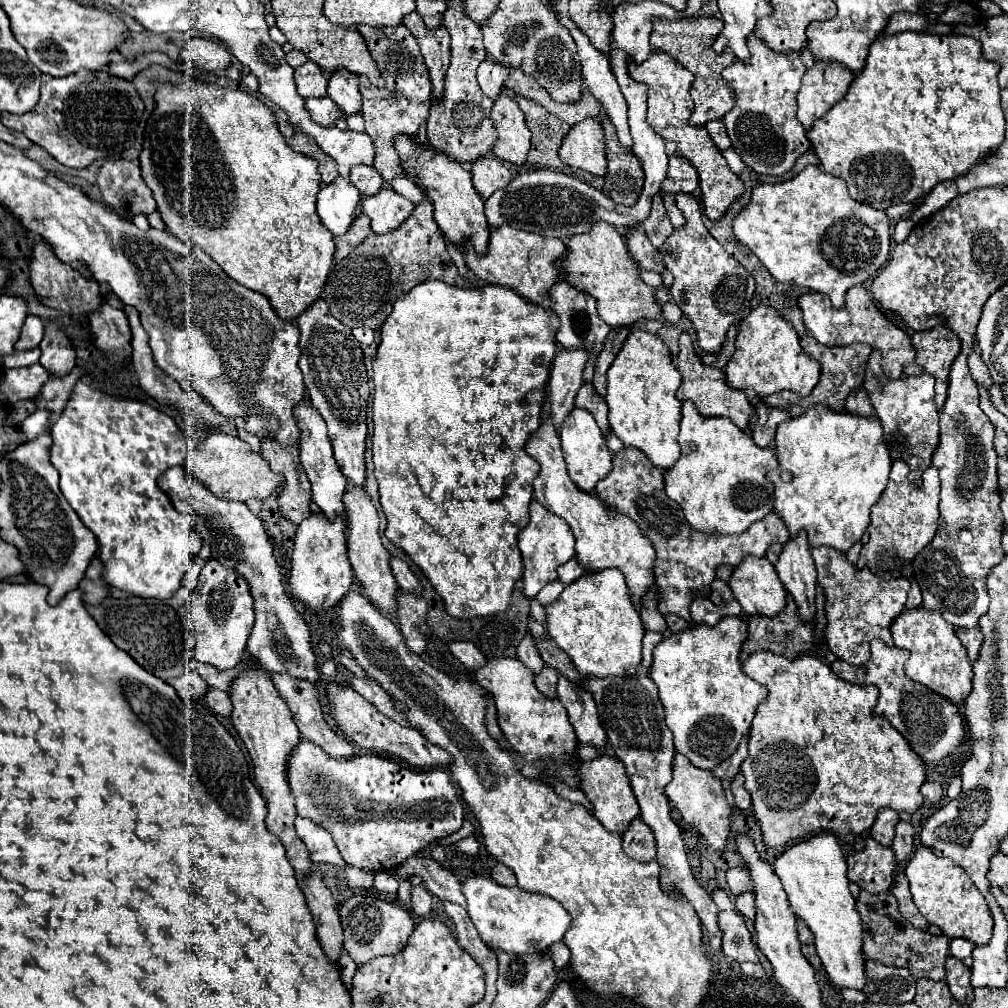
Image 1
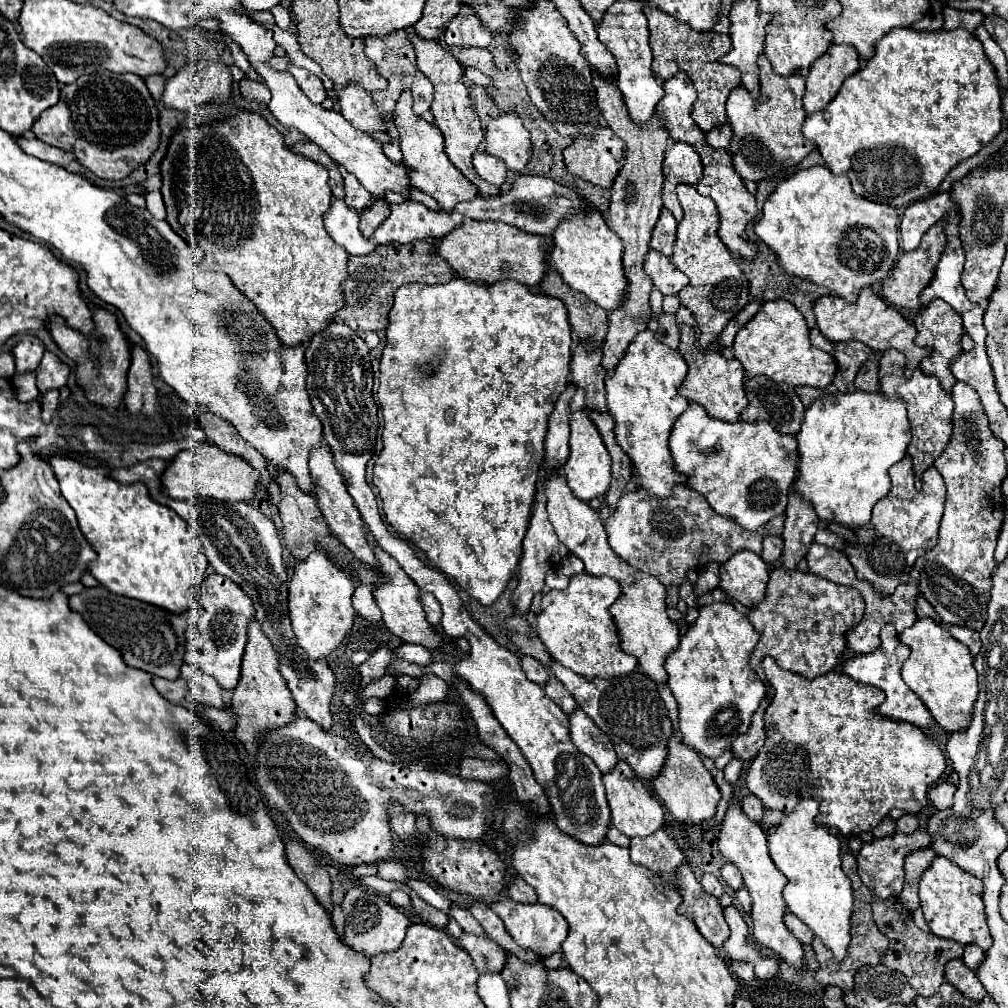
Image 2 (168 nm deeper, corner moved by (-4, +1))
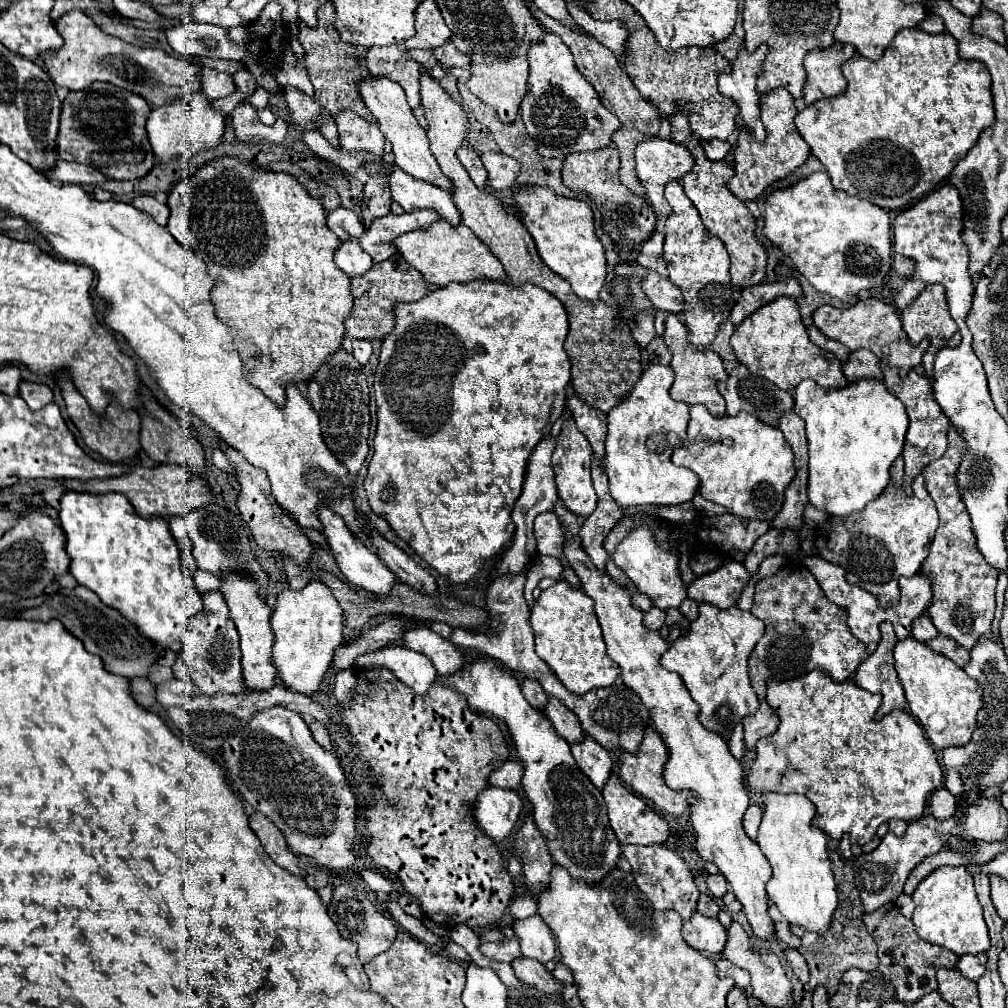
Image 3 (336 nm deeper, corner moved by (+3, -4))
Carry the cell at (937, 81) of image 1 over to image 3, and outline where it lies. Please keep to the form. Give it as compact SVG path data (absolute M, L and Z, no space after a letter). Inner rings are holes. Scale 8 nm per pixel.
M913 27L913 29L903 29L903 31L899 31L899 33L895 35L895 39L893 39L891 45L885 49L885 53L883 53L881 59L869 61L869 59L863 59L863 57L853 57L853 59L849 59L849 61L841 67L841 71L843 71L843 75L845 75L845 79L847 79L847 89L845 89L843 93L831 97L831 99L821 99L821 101L817 101L817 103L813 103L813 105L807 105L801 113L797 113L797 117L795 117L795 127L799 129L803 141L809 145L811 153L825 165L825 169L827 169L827 173L829 173L831 183L833 183L835 189L847 191L847 193L851 193L851 195L855 193L859 199L869 199L871 203L875 203L875 205L879 205L879 207L883 207L883 209L889 209L889 211L891 211L891 209L897 211L897 209L907 207L911 201L915 201L915 199L919 199L921 195L925 195L925 193L929 191L929 187L935 187L937 183L947 181L947 177L949 177L949 173L953 171L955 163L957 163L959 159L963 159L963 157L967 155L967 151L977 143L981 131L985 131L987 127L991 127L993 121L995 121L993 97L991 97L991 75L989 75L987 67L985 67L981 61L961 59L961 57L959 57L959 49L957 49L957 41L955 41L955 37L953 37L951 33L947 33L947 31L937 33L937 35L931 35L931 33L925 33L925 31L915 29L915 27ZM879 157L883 157L883 167L879 167L879 169L869 167L869 171L875 173L875 175L871 175L871 179L865 181L863 191L859 191L859 189L855 187L855 181L853 181L853 171L857 171L855 175L859 175L859 177L861 177L861 173L867 175L867 173L869 173L869 171L867 171L867 165L869 165L871 161L879 159Z

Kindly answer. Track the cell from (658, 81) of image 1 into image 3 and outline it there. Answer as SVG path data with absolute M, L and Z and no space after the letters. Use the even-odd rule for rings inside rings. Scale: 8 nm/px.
M677 105L677 113L673 113L669 117L671 123L671 141L685 145L691 155L695 157L695 165L691 173L687 173L687 177L681 179L681 185L687 193L687 197L691 197L693 205L697 207L703 225L725 243L725 249L729 253L731 259L731 283L735 287L749 287L749 285L757 285L765 279L765 265L767 265L767 253L765 247L755 239L755 217L753 213L745 207L743 201L739 201L727 187L727 179L733 177L733 165L725 163L725 161L709 161L703 153L701 141L697 137L693 137L691 129L689 129L689 121L687 121L687 113Z

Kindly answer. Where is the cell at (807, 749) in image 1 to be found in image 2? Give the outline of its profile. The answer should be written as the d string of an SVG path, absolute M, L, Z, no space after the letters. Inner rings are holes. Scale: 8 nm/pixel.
M764 658L762 662L764 666L764 672L772 684L772 688L776 690L776 696L772 700L772 704L768 706L766 710L766 728L768 728L768 738L766 738L766 744L760 748L758 756L752 760L750 768L748 768L748 774L746 774L746 786L750 790L750 794L754 794L756 798L760 798L764 802L766 808L772 808L772 810L780 810L780 812L792 812L794 806L798 804L798 800L802 798L816 798L820 802L820 812L818 812L818 818L816 822L822 824L822 826L830 826L830 828L838 828L840 834L844 836L858 836L862 832L872 832L880 822L882 818L892 810L892 808L900 808L908 814L918 814L922 808L928 806L928 788L934 786L938 782L938 778L942 776L944 768L946 768L946 758L942 756L938 744L928 736L924 734L918 726L914 724L906 724L906 722L898 722L898 720L890 720L890 718L884 718L880 714L876 714L876 708L882 704L884 700L884 694L882 690L878 690L876 686L866 686L866 684L858 684L854 682L850 676L846 674L840 674L840 672L828 672L824 676L818 676L814 680L808 680L800 674L790 674L788 670L782 670L772 658ZM852 686L866 686L866 690L862 692L852 692Z

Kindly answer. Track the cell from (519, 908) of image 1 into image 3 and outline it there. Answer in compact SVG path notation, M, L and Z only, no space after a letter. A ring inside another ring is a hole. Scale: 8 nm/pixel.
M533 915L527 919L513 921L515 937L521 943L523 957L537 959L539 963L547 963L557 957L557 941L551 927L543 921L543 917Z

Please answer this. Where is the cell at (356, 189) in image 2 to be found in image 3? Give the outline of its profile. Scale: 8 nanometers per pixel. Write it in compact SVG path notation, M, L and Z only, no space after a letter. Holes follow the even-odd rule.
M337 207L335 211L331 211L327 215L327 225L333 229L333 233L341 241L347 241L351 237L359 237L365 231L357 213L351 207Z

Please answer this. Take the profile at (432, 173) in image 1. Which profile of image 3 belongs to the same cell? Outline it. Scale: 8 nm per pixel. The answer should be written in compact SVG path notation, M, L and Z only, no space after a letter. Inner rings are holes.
M365 79L359 83L359 93L365 101L365 105L369 107L369 111L373 113L373 117L377 119L383 135L387 137L387 141L391 141L393 145L393 155L395 155L395 163L409 173L411 177L417 177L421 181L427 181L431 185L437 185L449 193L453 193L453 185L451 181L447 181L447 177L441 173L431 149L429 149L429 137L425 133L425 129L417 123L411 107L405 101L405 91L399 83L391 81L391 79Z

